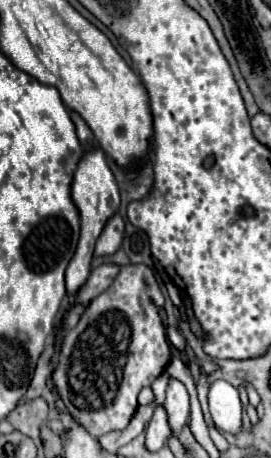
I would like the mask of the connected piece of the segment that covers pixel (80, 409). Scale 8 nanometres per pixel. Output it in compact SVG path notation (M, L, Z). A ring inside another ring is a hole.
M135 264L121 266L121 270L119 270L117 278L113 280L113 284L111 284L103 294L99 294L99 296L87 306L87 310L83 312L79 324L63 336L63 340L61 340L61 350L59 350L59 356L57 356L57 368L53 370L53 374L51 374L49 382L47 382L47 386L49 386L51 390L57 388L57 394L61 396L61 400L63 400L63 404L65 404L65 410L67 410L75 420L79 420L79 424L81 424L91 436L99 438L99 436L109 434L109 432L115 432L115 430L125 430L125 428L129 426L129 422L131 422L135 410L137 410L137 396L139 396L141 388L149 386L157 376L161 376L161 374L165 372L167 362L169 362L169 358L171 358L171 350L169 350L169 342L167 342L167 334L165 334L165 324L163 324L161 314L159 314L159 310L163 308L163 302L165 302L165 300L163 300L163 294L161 294L161 290L159 290L159 286L157 286L157 282L155 282L155 278L153 278L153 272L151 272L147 266L143 266L143 264L137 264L137 266L135 266Z

